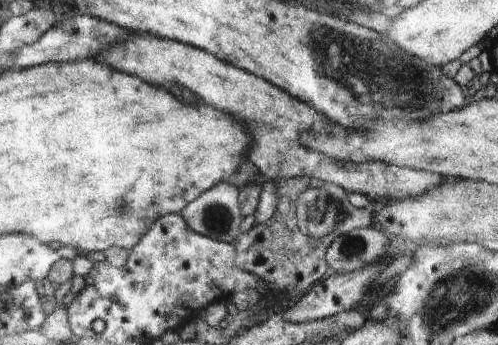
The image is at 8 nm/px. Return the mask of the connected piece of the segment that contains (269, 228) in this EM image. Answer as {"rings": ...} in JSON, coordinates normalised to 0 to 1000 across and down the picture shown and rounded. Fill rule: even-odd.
{"rings":[[[602,510],[558,519],[554,522],[554,542],[558,542],[558,594],[552,626],[544,641],[514,649],[506,667],[476,681],[468,701],[470,716],[474,716],[474,762],[482,762],[484,783],[494,783],[498,791],[522,803],[526,814],[534,814],[536,835],[548,835],[554,846],[568,846],[578,838],[608,858],[643,812],[651,812],[651,797],[655,797],[661,774],[655,751],[657,722],[679,693],[679,675],[711,670],[711,658],[743,658],[747,623],[743,623],[743,612],[735,612],[735,603],[711,606],[699,580],[697,554],[669,530]],[[622,536],[639,542],[639,548],[653,548],[675,583],[683,583],[683,612],[695,617],[695,629],[687,635],[691,658],[669,664],[667,699],[614,693],[614,687],[606,687],[606,675],[594,658],[594,577]]]}

